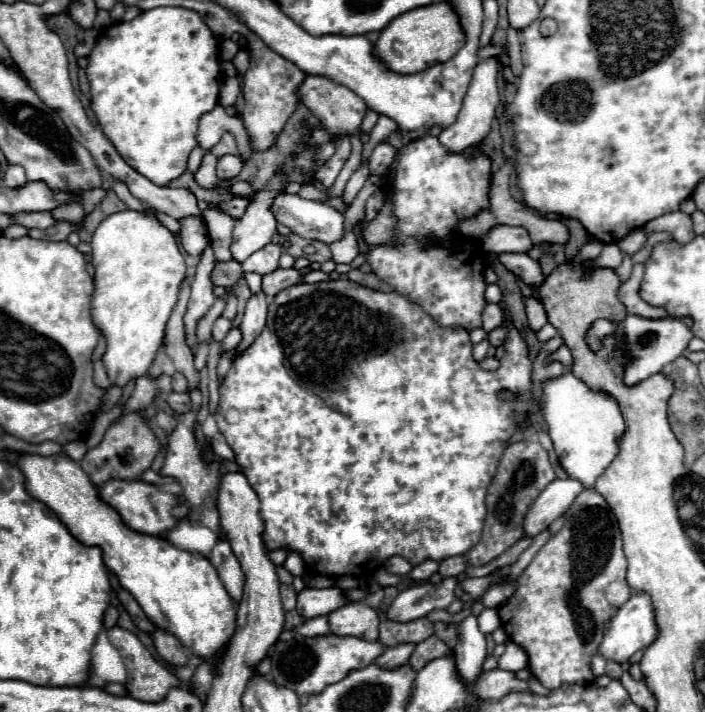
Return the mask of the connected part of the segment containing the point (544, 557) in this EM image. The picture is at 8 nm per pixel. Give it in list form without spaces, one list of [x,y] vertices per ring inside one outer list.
[[[583,489],[565,515],[565,525],[555,533],[533,557],[529,567],[519,575],[519,589],[499,607],[501,625],[511,641],[517,641],[529,655],[529,669],[551,691],[561,685],[587,685],[593,683],[591,657],[597,653],[603,641],[607,623],[615,617],[615,611],[631,597],[631,589],[625,581],[627,559],[621,547],[621,531],[617,519],[595,489]]]

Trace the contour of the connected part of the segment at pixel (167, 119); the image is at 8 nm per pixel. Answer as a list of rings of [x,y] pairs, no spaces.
[[[155,7],[141,11],[127,23],[121,21],[107,27],[87,57],[85,73],[91,85],[91,109],[99,127],[119,155],[153,183],[167,185],[187,169],[187,157],[197,145],[195,135],[199,119],[219,103],[223,79],[217,51],[219,41],[197,11],[185,7]]]

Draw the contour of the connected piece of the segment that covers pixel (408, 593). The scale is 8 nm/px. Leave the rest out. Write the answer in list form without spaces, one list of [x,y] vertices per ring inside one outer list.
[[[447,577],[441,583],[423,583],[401,591],[391,607],[387,609],[387,617],[393,621],[413,621],[425,617],[433,609],[447,609],[455,599],[457,577]]]

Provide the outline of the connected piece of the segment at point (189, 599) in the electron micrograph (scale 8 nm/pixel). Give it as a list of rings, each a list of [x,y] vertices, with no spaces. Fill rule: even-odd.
[[[25,455],[19,459],[17,467],[23,471],[27,481],[27,491],[37,499],[43,501],[47,507],[55,511],[55,515],[65,523],[65,527],[71,531],[75,539],[79,539],[83,545],[97,545],[103,551],[105,565],[119,577],[119,583],[123,589],[127,589],[137,603],[143,607],[145,615],[161,629],[173,633],[191,653],[209,659],[221,645],[227,645],[233,631],[235,631],[235,605],[231,597],[227,595],[221,579],[217,577],[215,567],[209,563],[209,559],[195,555],[191,551],[179,549],[175,545],[169,545],[167,539],[161,537],[149,537],[131,531],[121,519],[119,513],[113,507],[107,507],[99,499],[99,489],[87,479],[87,473],[67,455],[53,455],[53,457],[41,457],[41,455]]]

